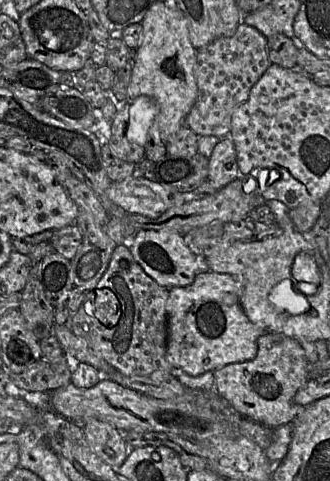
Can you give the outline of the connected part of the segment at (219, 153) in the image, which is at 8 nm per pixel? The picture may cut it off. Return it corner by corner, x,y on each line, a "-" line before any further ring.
230,137
223,138
208,159
207,180
217,190
227,186
240,175
235,146

